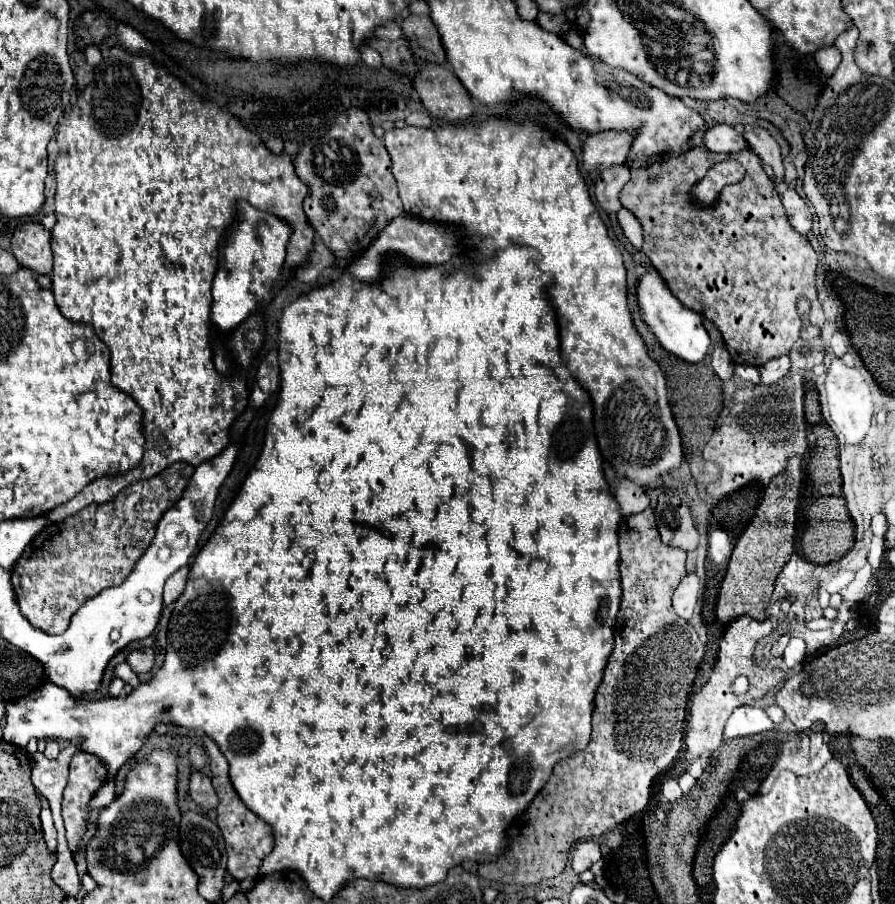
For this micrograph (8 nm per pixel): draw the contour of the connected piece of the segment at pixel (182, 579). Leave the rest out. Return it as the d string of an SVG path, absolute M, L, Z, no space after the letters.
M188 567L178 569L164 585L164 605L170 605L174 599L178 599L184 591L186 585L186 577L188 577Z

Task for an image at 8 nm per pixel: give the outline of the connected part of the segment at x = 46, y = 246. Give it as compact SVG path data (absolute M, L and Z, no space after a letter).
M24 223L12 235L12 253L18 263L36 273L52 273L50 231L40 223Z

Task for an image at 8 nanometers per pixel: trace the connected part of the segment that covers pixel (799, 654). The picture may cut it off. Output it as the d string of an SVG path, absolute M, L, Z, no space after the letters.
M792 637L786 651L784 651L782 661L786 663L786 667L794 669L794 667L798 667L802 663L804 655L806 655L806 643L802 639L798 639L798 637Z

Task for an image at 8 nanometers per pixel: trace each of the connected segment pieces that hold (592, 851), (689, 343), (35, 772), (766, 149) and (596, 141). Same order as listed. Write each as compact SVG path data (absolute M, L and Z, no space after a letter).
M582 841L572 851L572 869L576 873L588 871L596 861L602 859L600 845L596 841Z
M648 271L640 283L638 283L638 303L642 307L642 319L646 321L646 325L654 331L658 343L674 353L676 357L688 361L688 363L700 363L706 359L708 355L708 347L710 347L710 335L702 325L702 315L684 307L668 289L668 285L664 283L664 279L660 279L660 275L656 271Z
M70 745L70 747L62 749L58 759L48 759L40 751L30 755L32 783L38 789L38 793L48 799L58 833L64 833L64 821L62 821L62 815L60 815L60 801L62 801L62 791L66 787L68 763L70 763L70 757L72 757L74 751L78 751L78 749L74 749L74 745Z
M746 125L744 127L744 137L750 143L750 147L754 149L754 153L762 159L762 163L770 165L774 169L774 185L782 185L784 183L784 167L782 167L782 155L780 155L780 147L774 141L774 137L756 125Z
M602 131L590 135L582 145L582 167L584 171L604 171L612 165L624 163L630 141L634 133L618 133L618 131Z

